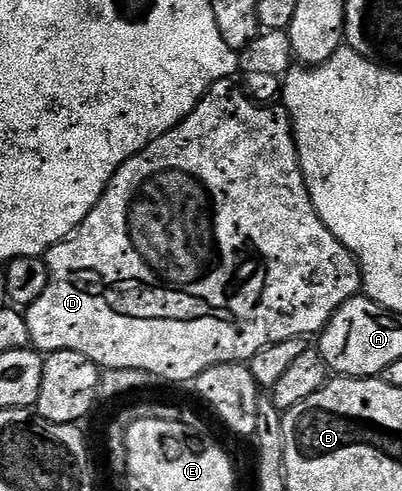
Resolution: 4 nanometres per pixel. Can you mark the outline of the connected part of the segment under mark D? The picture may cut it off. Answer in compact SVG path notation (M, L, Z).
M223 78L220 82L215 82L209 88L208 93L204 95L204 99L192 109L191 114L184 121L180 122L170 132L166 132L158 140L154 140L142 153L136 154L130 160L126 160L126 164L122 164L122 168L118 168L118 172L112 177L110 184L104 190L104 195L100 197L98 204L94 204L94 208L88 213L86 220L78 227L75 234L65 238L57 246L48 249L46 261L48 271L50 271L50 280L46 284L46 292L42 292L42 296L38 296L38 300L34 300L34 304L27 307L26 310L28 327L30 328L30 343L41 354L47 356L63 350L66 352L82 352L82 356L94 360L94 364L104 370L138 368L163 378L165 383L168 384L172 384L172 382L191 383L199 374L206 372L206 368L211 366L226 364L227 362L243 362L246 364L254 355L262 352L262 348L266 348L270 344L278 344L282 340L294 340L295 338L308 338L309 336L319 335L320 331L326 328L329 320L338 312L338 308L342 308L342 304L346 304L351 298L355 298L361 293L360 265L356 262L356 257L336 239L334 232L330 232L330 228L326 228L326 224L322 224L322 220L310 200L310 192L306 188L306 180L302 176L302 168L296 151L296 135L293 123L288 123L288 118L282 111L270 110L274 108L265 108L263 105L257 104L239 85L236 87L234 83L235 81L232 78Z

